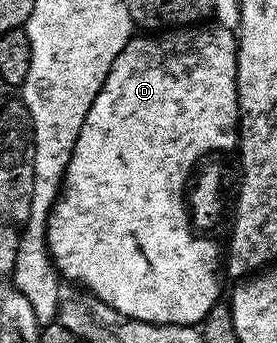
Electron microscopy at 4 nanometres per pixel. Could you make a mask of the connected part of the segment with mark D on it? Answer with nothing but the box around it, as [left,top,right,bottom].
[47,22,239,325]

